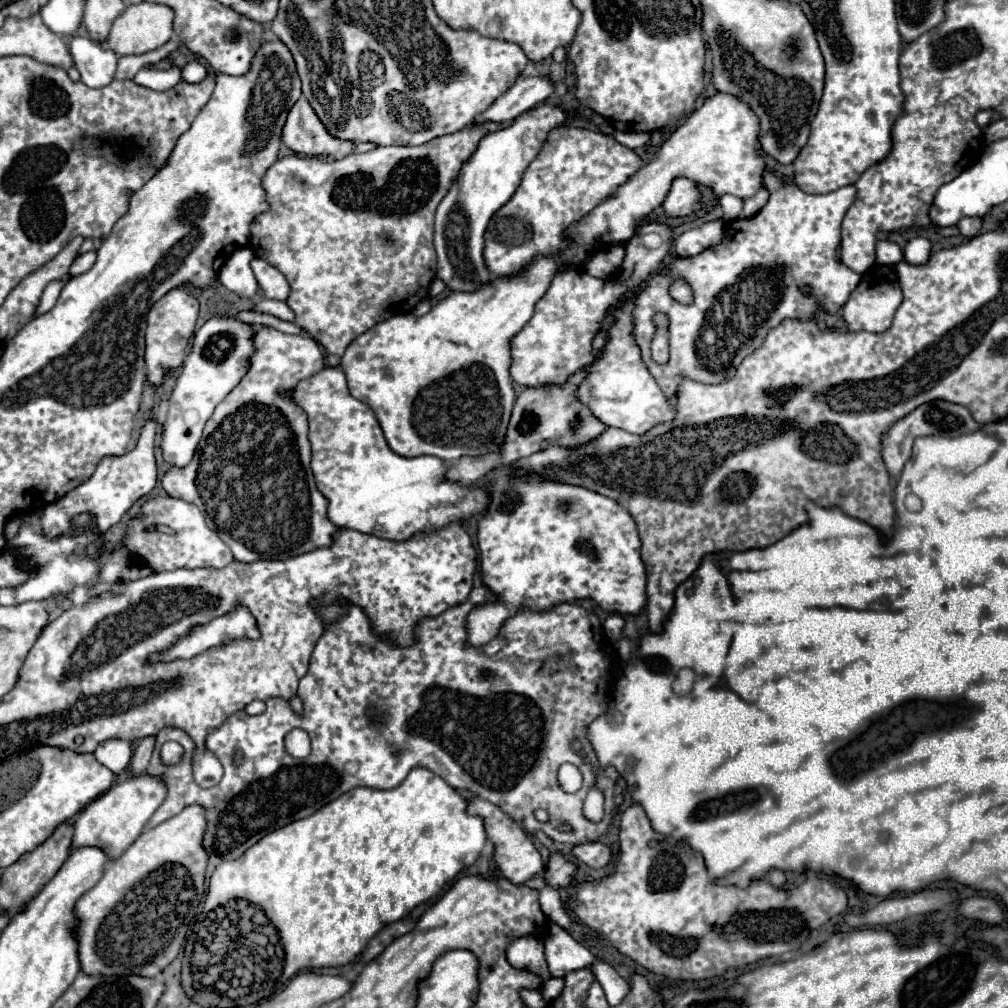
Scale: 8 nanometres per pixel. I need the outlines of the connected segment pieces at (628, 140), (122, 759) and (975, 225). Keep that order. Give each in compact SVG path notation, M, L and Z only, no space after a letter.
M614 132L614 138L622 146L626 146L630 150L636 150L636 148L642 148L642 146L648 144L650 134L648 132Z
M106 740L102 742L96 752L94 752L96 760L100 764L104 764L106 768L110 768L116 776L124 774L130 758L132 758L132 744L130 742L122 742L122 740Z
M962 218L958 224L962 236L966 236L966 238L974 238L980 232L980 226L982 226L980 218Z

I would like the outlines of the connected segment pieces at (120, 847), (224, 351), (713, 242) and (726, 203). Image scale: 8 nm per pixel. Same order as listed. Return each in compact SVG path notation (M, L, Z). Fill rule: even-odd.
M144 774L140 778L122 778L122 780L118 780L108 792L98 796L94 802L90 802L78 814L78 818L76 818L78 824L74 820L72 848L96 846L110 860L118 858L142 834L146 822L156 812L156 808L162 804L164 796L166 796L166 786L160 778L152 778L152 776Z
M226 316L210 318L196 332L192 342L192 352L186 356L182 364L180 376L168 400L166 420L162 424L160 448L168 464L184 468L192 460L206 420L212 416L214 408L226 398L226 394L242 380L242 376L250 366L248 358L254 352L252 336L254 332L248 324Z
M712 220L712 222L702 224L700 228L692 228L692 230L684 232L674 242L676 254L678 256L696 256L696 254L704 252L706 248L718 246L726 236L724 224L726 224L726 220Z
M720 200L720 206L722 206L722 210L724 210L724 218L730 218L730 220L734 220L734 218L738 218L740 214L742 214L742 200Z

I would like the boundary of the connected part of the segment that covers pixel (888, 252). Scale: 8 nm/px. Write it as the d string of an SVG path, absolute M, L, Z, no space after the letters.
M878 240L876 242L876 260L878 260L878 264L894 266L894 264L898 264L902 260L902 250L894 242Z

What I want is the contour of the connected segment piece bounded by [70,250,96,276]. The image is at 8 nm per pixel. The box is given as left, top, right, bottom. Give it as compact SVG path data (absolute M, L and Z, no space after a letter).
M92 250L92 252L84 252L84 254L80 254L76 260L74 260L74 264L72 264L72 276L76 274L82 274L82 272L86 272L86 270L90 270L92 268L92 264L96 262L96 252Z

